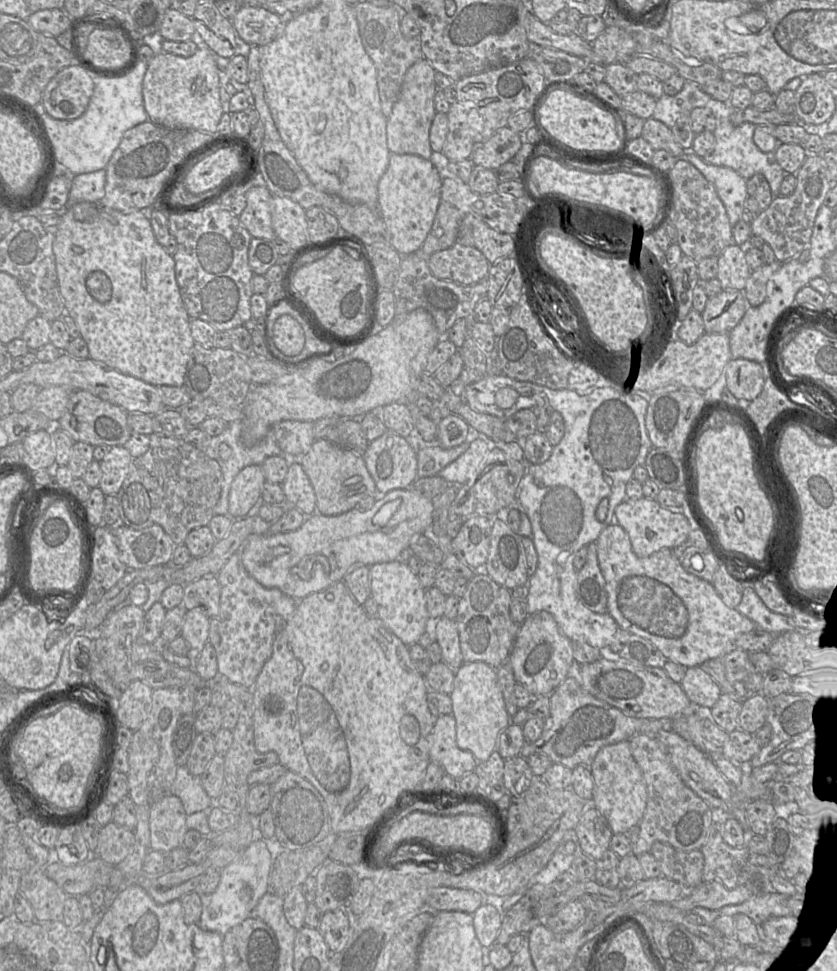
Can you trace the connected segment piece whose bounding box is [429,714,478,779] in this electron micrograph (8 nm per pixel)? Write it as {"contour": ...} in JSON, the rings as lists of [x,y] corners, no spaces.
{"contour":[[[452,714],[436,718],[429,735],[430,761],[439,764],[446,774],[461,779],[475,771],[478,762],[474,755],[458,747],[456,721]]]}

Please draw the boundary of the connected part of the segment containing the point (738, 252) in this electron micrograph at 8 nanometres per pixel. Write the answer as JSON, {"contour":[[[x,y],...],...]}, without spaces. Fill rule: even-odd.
{"contour":[[[736,244],[726,247],[717,257],[718,273],[722,289],[743,290],[751,271],[746,263],[745,251]]]}

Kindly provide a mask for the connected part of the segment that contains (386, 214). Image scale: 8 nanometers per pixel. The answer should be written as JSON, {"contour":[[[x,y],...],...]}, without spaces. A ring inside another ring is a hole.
{"contour":[[[390,152],[386,171],[378,182],[378,211],[391,246],[408,256],[421,248],[441,202],[442,176],[431,160],[413,154]]]}

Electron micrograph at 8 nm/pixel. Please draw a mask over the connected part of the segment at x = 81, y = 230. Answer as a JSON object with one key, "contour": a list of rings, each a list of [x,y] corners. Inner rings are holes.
{"contour":[[[80,202],[75,205],[73,205],[70,208],[66,208],[61,212],[61,220],[57,227],[55,228],[46,228],[46,229],[54,229],[54,242],[53,242],[53,253],[55,256],[55,262],[56,262],[56,271],[58,276],[58,285],[59,290],[61,293],[61,296],[64,300],[65,304],[65,312],[69,314],[76,322],[81,337],[85,340],[85,342],[88,345],[89,349],[89,357],[97,362],[102,362],[108,367],[111,367],[115,370],[118,370],[126,375],[131,375],[133,377],[136,377],[138,379],[141,379],[149,384],[155,385],[155,386],[183,386],[184,380],[185,380],[185,374],[187,369],[187,364],[191,355],[191,351],[193,349],[193,346],[195,344],[195,340],[193,339],[191,328],[190,328],[190,316],[187,312],[187,309],[185,307],[185,304],[183,302],[182,296],[180,294],[179,286],[176,281],[175,276],[175,261],[173,259],[173,256],[166,252],[166,250],[158,243],[158,241],[155,238],[155,235],[153,233],[153,229],[150,223],[150,220],[148,219],[148,213],[145,211],[134,211],[132,213],[123,213],[114,209],[111,209],[109,207],[104,206],[101,202]]]}

